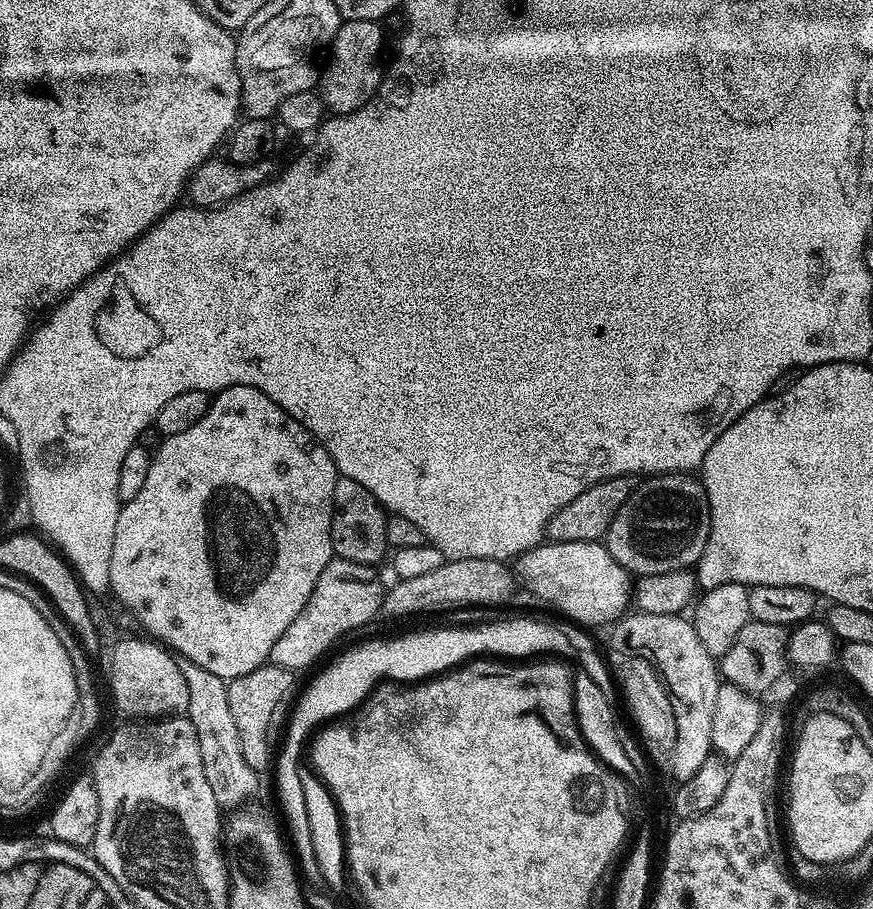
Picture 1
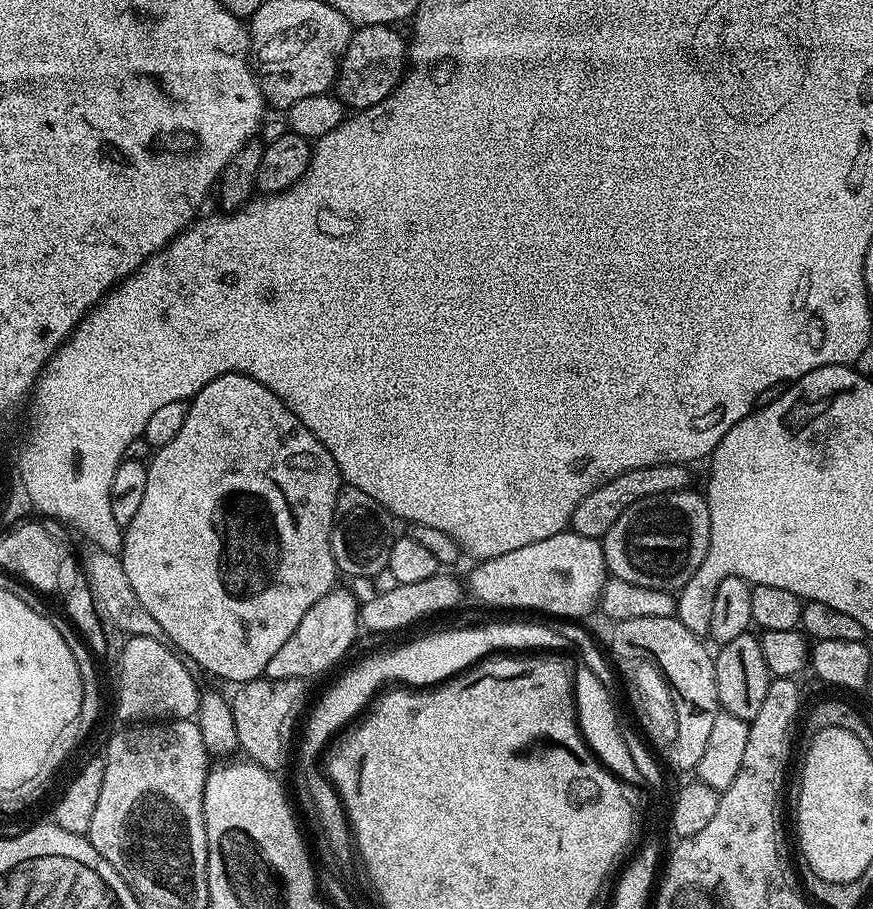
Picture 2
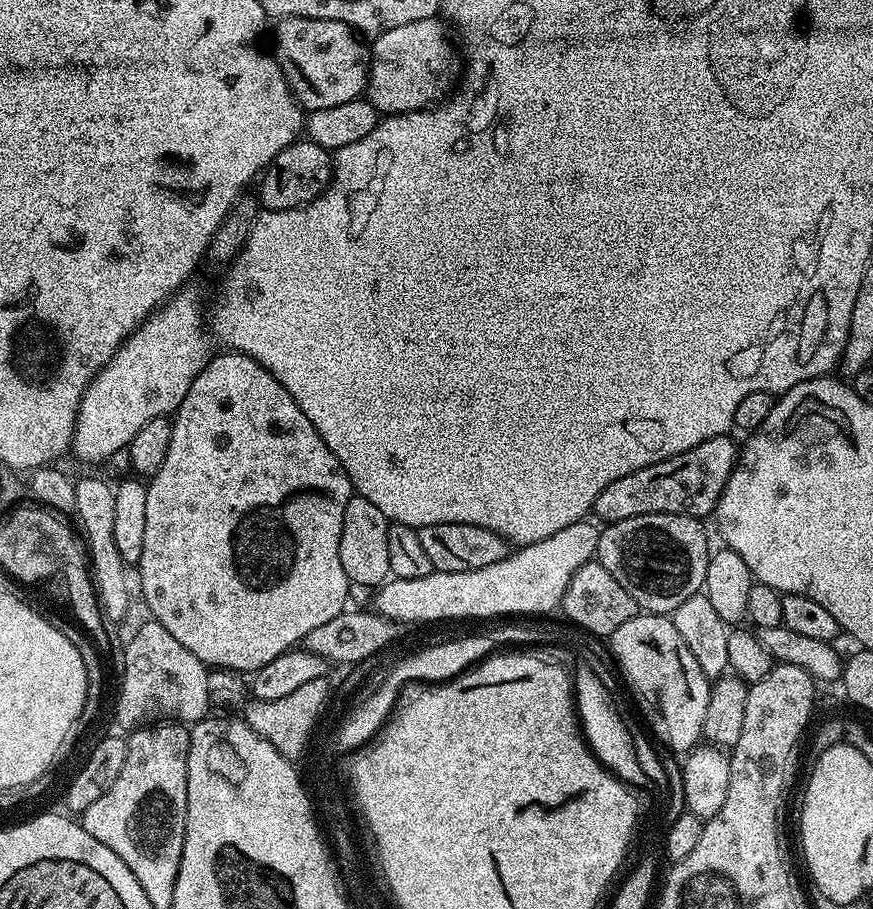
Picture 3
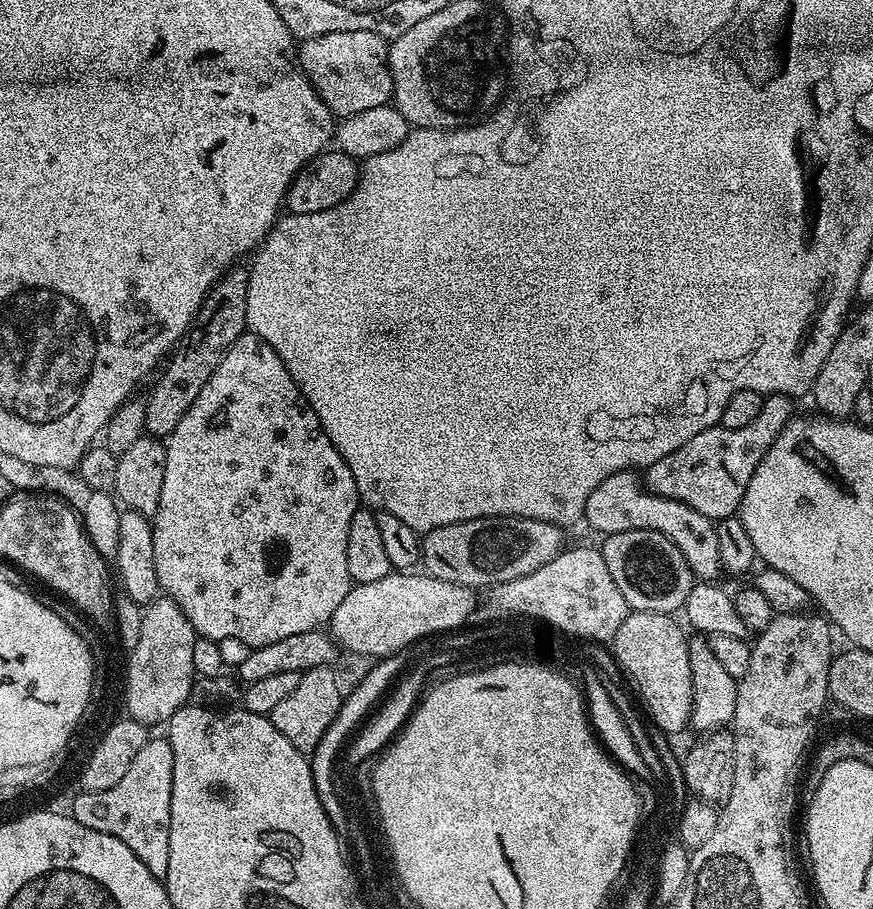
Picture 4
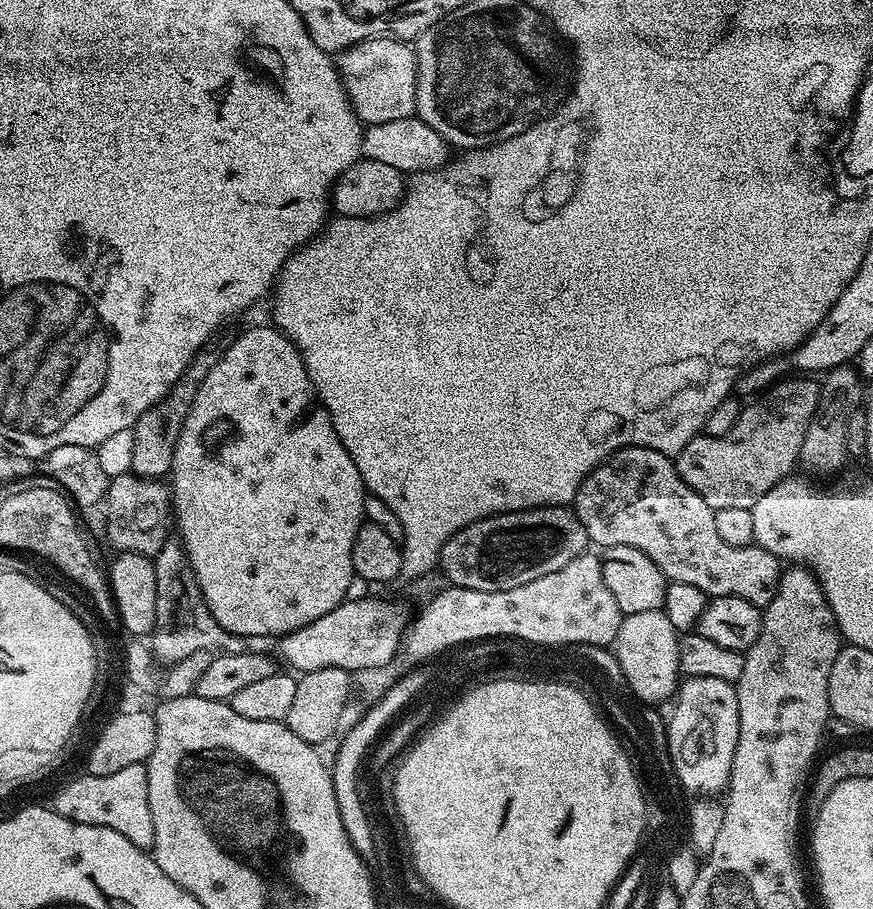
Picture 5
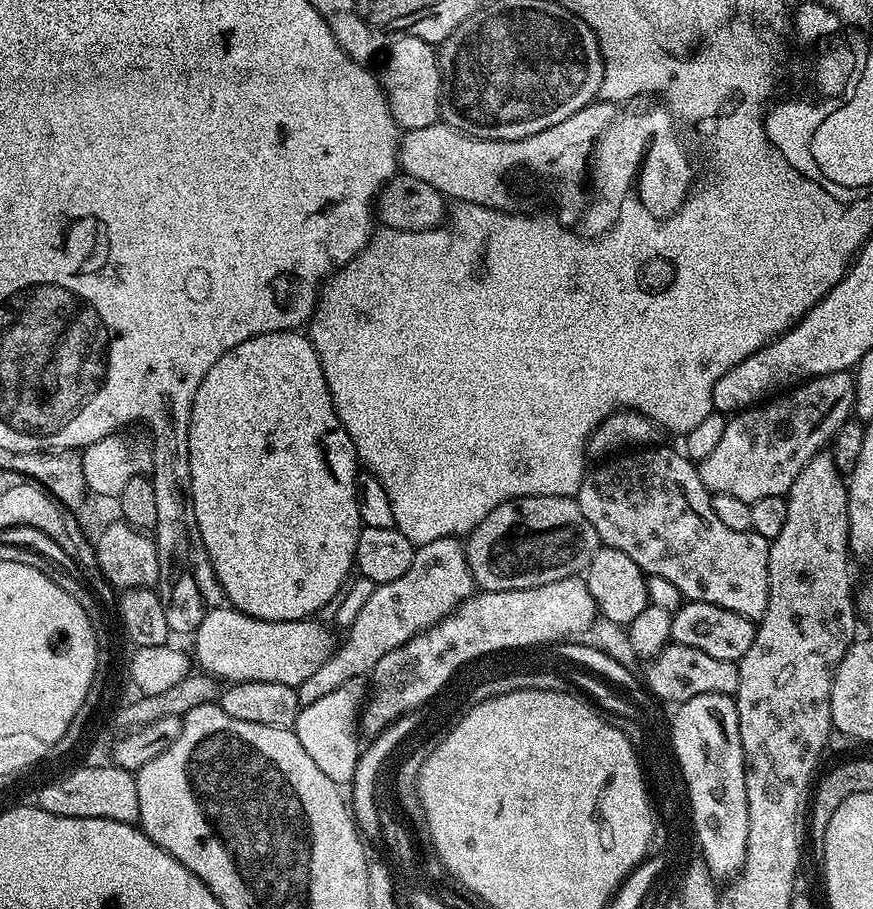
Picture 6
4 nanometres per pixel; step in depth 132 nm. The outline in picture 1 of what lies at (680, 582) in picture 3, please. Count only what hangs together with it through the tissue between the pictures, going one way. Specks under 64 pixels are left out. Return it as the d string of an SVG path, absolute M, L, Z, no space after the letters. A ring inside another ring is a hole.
M664 472L660 476L641 479L633 487L630 498L618 510L614 522L610 522L606 537L608 553L633 577L643 578L654 574L666 574L670 570L682 570L699 565L700 556L706 550L710 534L710 506L703 483L695 475L683 472Z

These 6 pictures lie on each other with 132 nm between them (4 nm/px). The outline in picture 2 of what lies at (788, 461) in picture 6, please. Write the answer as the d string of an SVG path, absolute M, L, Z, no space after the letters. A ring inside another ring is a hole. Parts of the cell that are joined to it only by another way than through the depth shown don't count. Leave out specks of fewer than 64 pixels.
M659 464L618 474L618 478L598 486L598 490L586 494L586 498L582 498L582 502L578 502L578 510L574 510L572 515L571 531L582 534L586 538L600 540L608 533L610 526L614 526L614 522L618 522L622 513L630 506L634 506L634 502L638 502L642 498L650 498L654 494L677 492L688 488L690 484L688 471L689 469L682 464Z

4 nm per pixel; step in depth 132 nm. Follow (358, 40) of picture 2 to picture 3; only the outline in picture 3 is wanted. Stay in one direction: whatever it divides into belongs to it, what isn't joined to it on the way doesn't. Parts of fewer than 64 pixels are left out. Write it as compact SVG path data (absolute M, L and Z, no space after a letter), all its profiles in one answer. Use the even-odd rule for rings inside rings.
M431 16L430 18L422 18L418 22L406 22L406 26L394 26L394 30L386 30L385 32L381 32L375 37L375 39L373 39L376 41L374 41L373 44L370 44L366 98L375 106L377 113L397 116L403 112L417 112L419 108L427 108L437 103L437 101L439 101L441 97L443 97L445 93L449 91L448 83L450 83L455 76L457 79L458 76L458 52L455 47L452 49L451 46L448 45L448 32L446 29L444 29L444 27L446 27L446 24L443 19L437 18L436 16Z

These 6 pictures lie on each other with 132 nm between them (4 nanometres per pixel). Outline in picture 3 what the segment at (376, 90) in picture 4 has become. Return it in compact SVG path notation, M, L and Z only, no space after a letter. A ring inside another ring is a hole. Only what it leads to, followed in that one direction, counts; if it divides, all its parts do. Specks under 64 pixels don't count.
M293 16L275 26L274 59L301 108L326 110L326 106L342 106L342 102L359 100L365 95L370 52L355 28L346 22Z

